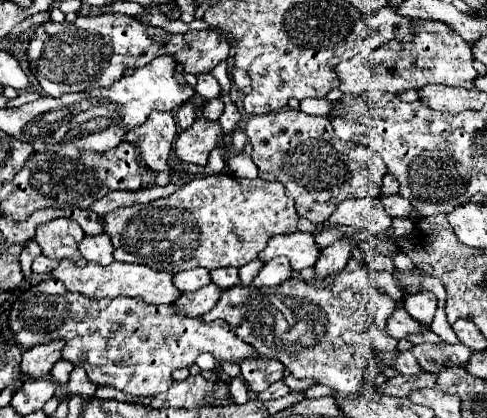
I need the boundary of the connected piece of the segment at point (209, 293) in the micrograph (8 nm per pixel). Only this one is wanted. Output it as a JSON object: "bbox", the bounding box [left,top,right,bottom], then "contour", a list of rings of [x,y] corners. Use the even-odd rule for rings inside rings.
{"bbox":[174,284,222,318],"contour":[[[210,284],[202,290],[196,290],[196,292],[184,292],[178,298],[178,302],[174,304],[174,312],[180,316],[188,316],[188,318],[202,316],[204,312],[214,308],[214,302],[218,302],[220,292],[222,292],[222,288],[218,288],[214,284]]]}

